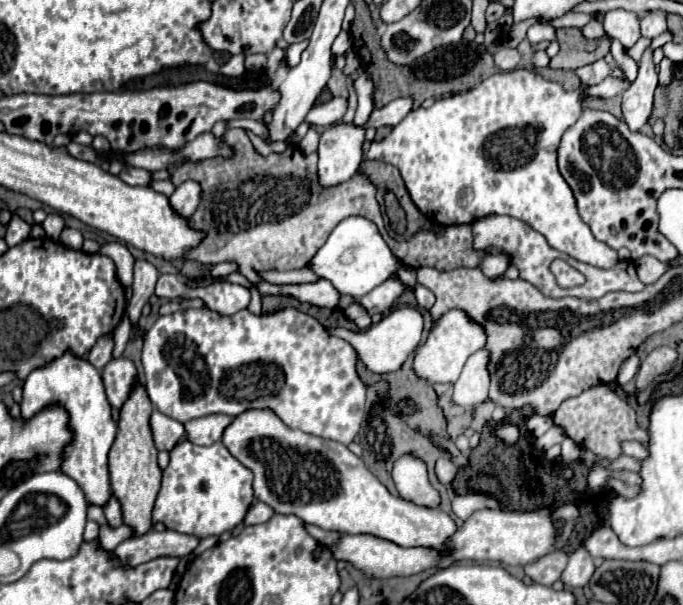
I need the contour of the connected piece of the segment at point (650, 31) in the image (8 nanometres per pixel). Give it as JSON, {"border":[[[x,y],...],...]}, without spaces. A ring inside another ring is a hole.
{"border":[[[655,10],[641,20],[641,36],[645,36],[645,38],[657,38],[659,34],[665,32],[665,28],[667,28],[665,12],[661,12],[661,10]]]}

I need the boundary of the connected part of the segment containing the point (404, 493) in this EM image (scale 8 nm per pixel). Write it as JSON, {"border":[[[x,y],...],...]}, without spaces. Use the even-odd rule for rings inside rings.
{"border":[[[415,454],[401,456],[393,464],[391,478],[403,500],[425,508],[441,506],[441,496],[427,478],[427,464],[423,464],[423,460],[419,460]]]}

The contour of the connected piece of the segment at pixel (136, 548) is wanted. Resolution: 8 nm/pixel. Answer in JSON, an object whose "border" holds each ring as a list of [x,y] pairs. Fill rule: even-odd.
{"border":[[[151,530],[143,536],[135,536],[135,538],[121,542],[115,548],[115,554],[125,564],[137,566],[137,564],[149,562],[159,556],[183,558],[183,556],[191,554],[199,546],[199,542],[201,542],[201,538],[197,538],[197,536],[179,534],[173,530],[165,530],[165,532]]]}

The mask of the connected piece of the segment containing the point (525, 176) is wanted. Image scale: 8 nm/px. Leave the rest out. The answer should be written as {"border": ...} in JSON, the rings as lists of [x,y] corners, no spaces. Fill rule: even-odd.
{"border":[[[517,68],[517,70],[511,70],[511,72],[499,72],[499,74],[493,74],[489,76],[487,80],[483,80],[479,86],[471,88],[469,92],[463,92],[463,94],[455,94],[453,98],[449,100],[437,100],[431,108],[417,108],[413,112],[409,112],[391,132],[389,136],[385,136],[383,140],[377,140],[377,142],[371,142],[365,158],[367,160],[381,160],[381,162],[387,162],[387,164],[393,164],[401,176],[403,176],[403,182],[415,202],[415,206],[433,222],[439,222],[443,226],[451,226],[451,224],[473,224],[477,222],[479,218],[485,218],[489,214],[507,214],[507,216],[513,216],[517,220],[523,220],[527,222],[529,226],[533,226],[537,232],[541,232],[547,242],[559,250],[559,252],[565,252],[567,256],[579,260],[579,262],[585,262],[585,264],[591,264],[591,266],[597,266],[597,268],[611,268],[615,262],[617,262],[617,252],[613,248],[609,248],[607,244],[599,242],[589,226],[581,220],[579,212],[577,212],[577,204],[575,204],[575,198],[573,198],[573,192],[571,188],[567,186],[567,182],[561,178],[559,170],[557,170],[557,146],[559,146],[559,138],[561,134],[571,126],[575,124],[575,120],[579,118],[581,114],[581,102],[583,102],[583,96],[581,96],[581,90],[573,90],[573,92],[567,92],[561,84],[557,82],[549,82],[545,80],[541,74],[537,74],[535,70],[525,70],[525,68]]]}

